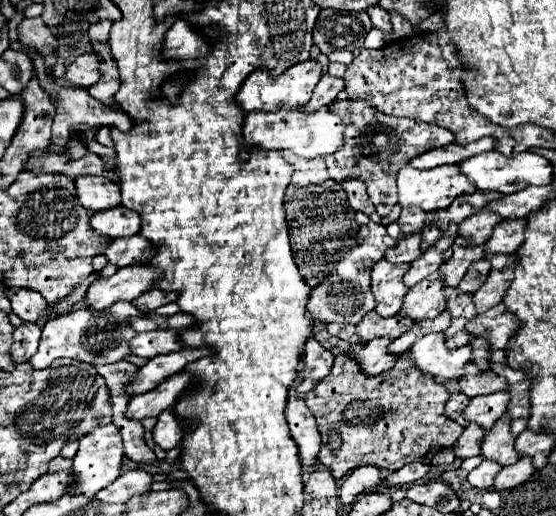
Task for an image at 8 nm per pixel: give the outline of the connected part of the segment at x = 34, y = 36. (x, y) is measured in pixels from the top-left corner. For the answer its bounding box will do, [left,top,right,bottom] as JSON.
[17,17,57,69]

